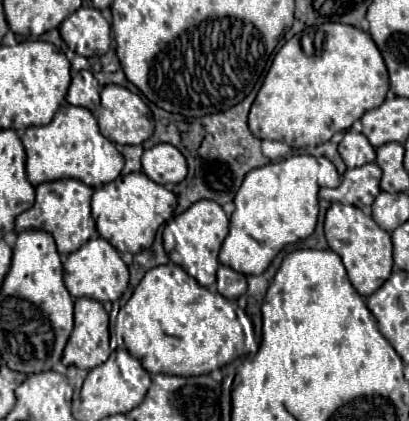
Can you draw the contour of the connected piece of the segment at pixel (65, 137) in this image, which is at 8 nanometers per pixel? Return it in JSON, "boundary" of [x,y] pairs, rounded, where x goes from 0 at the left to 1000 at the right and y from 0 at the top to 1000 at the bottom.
{"boundary":[[[154,245],[120,297],[66,302],[51,340],[66,363],[66,420],[81,444],[154,420],[193,425],[218,444],[247,444],[281,430],[301,401],[301,368],[279,340],[242,316],[237,283],[208,254]]]}

